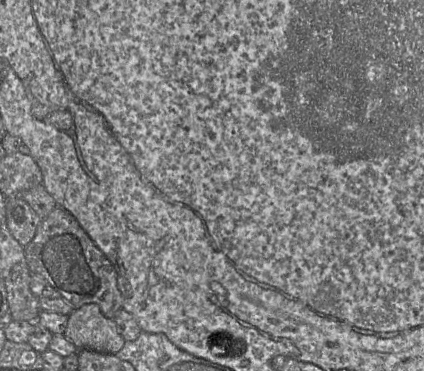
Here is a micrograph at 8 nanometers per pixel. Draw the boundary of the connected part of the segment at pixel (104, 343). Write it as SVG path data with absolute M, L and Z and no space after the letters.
M89 303L68 315L63 335L78 349L116 354L125 344L113 318L107 318L97 304Z

